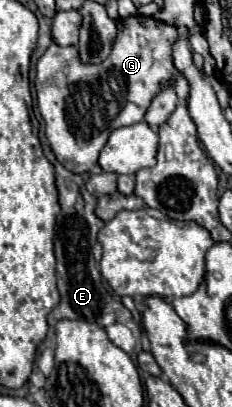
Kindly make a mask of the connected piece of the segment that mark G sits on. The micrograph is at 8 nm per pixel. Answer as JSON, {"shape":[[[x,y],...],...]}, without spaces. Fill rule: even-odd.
{"shape":[[[131,16],[131,18],[119,18],[117,20],[117,38],[111,54],[107,60],[101,64],[85,64],[79,58],[77,46],[59,46],[51,44],[47,52],[39,58],[37,62],[37,78],[35,78],[35,88],[37,88],[37,104],[39,112],[45,120],[45,134],[51,142],[51,148],[63,166],[75,174],[89,172],[93,164],[97,164],[97,156],[101,148],[105,146],[109,134],[115,128],[121,126],[131,126],[135,122],[141,122],[151,98],[161,90],[161,84],[165,80],[175,80],[177,70],[171,60],[171,42],[177,38],[177,28],[169,26],[165,22],[159,22],[153,17]]]}

